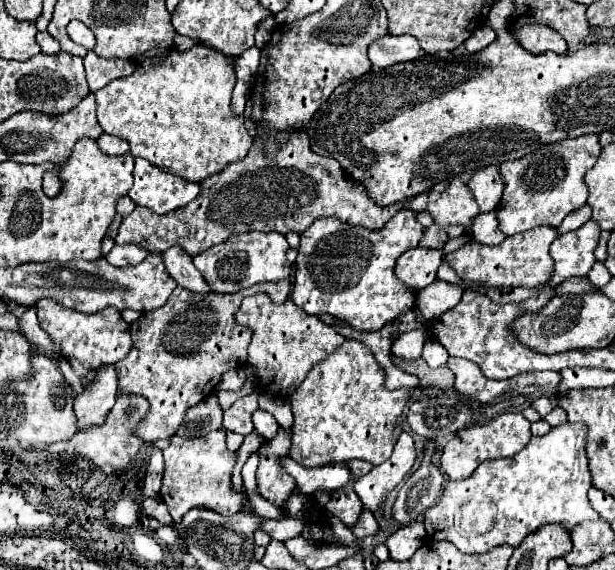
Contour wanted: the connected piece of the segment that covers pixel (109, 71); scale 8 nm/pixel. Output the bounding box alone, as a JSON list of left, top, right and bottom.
[84,53,136,91]

